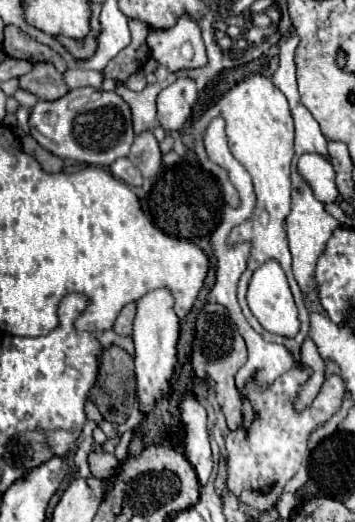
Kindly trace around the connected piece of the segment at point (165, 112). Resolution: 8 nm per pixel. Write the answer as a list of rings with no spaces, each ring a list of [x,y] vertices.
[[[178,78],[174,84],[166,86],[156,98],[156,120],[168,132],[182,132],[186,120],[190,118],[192,106],[198,98],[196,82],[190,78]]]

